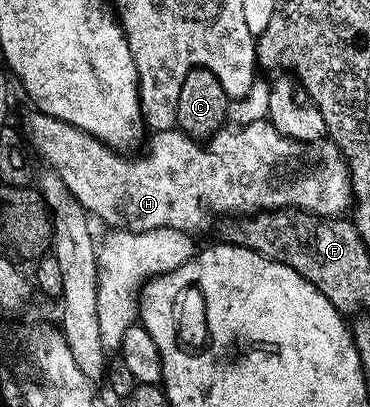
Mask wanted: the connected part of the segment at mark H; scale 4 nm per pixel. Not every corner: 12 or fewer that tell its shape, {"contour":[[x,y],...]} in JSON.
{"contour":[[35,108],[35,157],[105,227],[354,206],[330,140],[267,120],[129,156]]}

